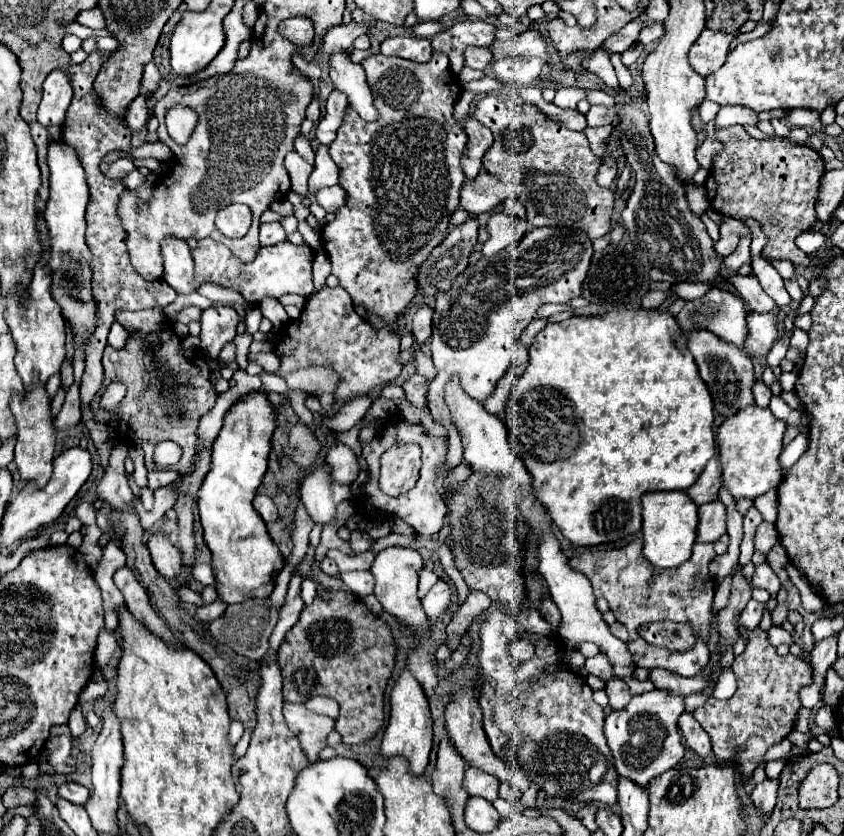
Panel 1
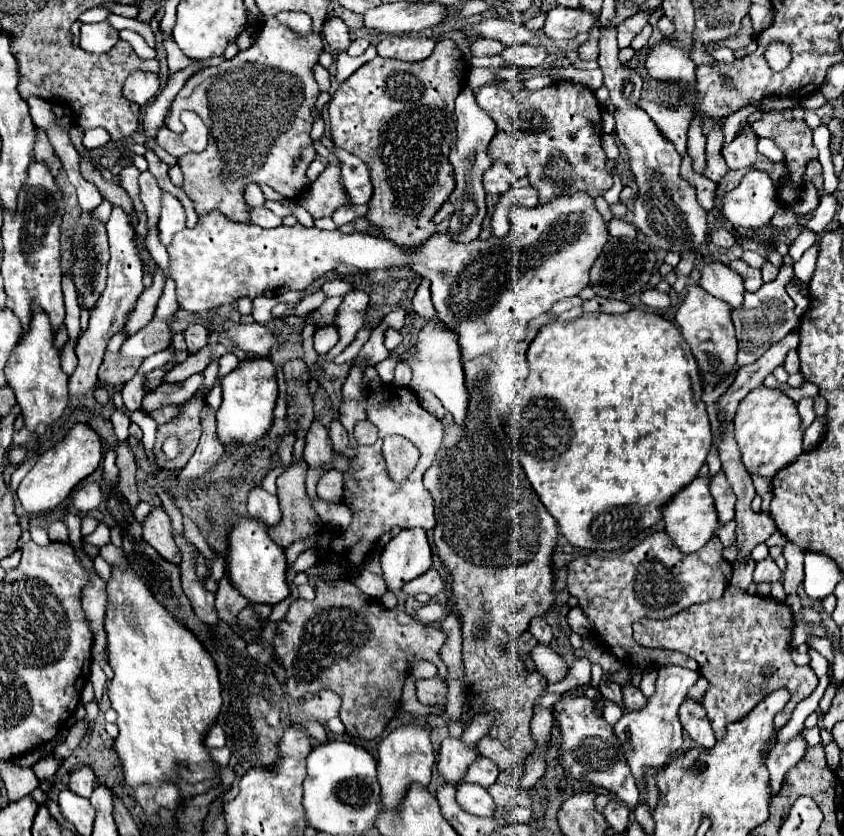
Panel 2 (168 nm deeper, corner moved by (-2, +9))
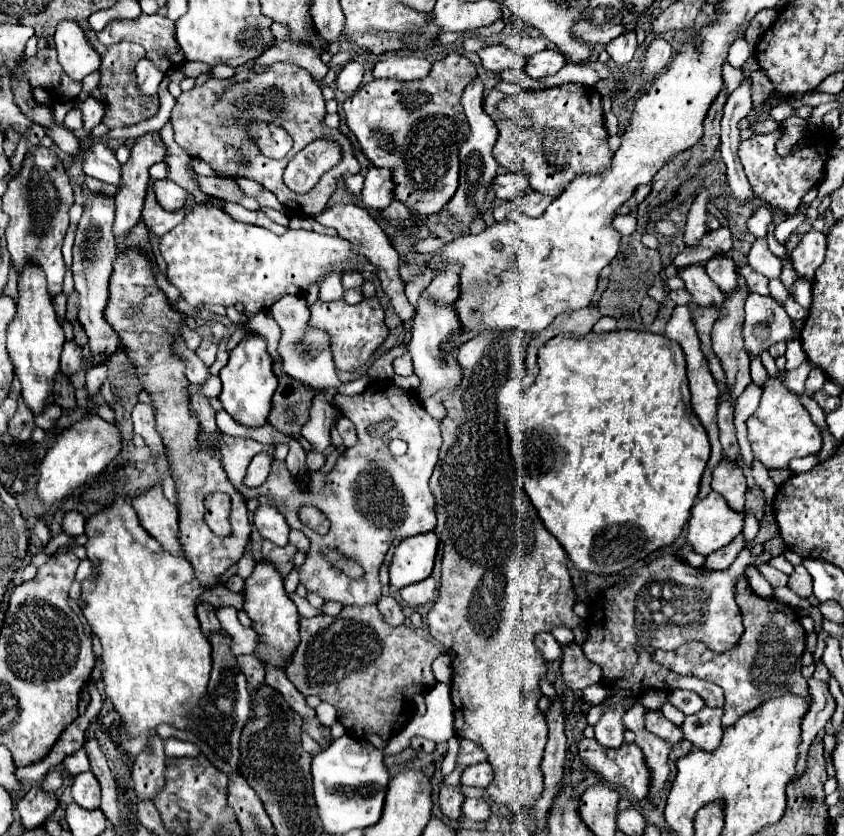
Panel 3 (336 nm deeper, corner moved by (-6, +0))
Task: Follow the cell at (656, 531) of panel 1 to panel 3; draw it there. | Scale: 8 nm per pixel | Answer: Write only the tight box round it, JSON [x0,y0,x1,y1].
[684,492,744,556]

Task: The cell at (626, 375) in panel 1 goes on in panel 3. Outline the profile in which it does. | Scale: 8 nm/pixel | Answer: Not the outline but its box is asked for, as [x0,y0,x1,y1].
[506,330,710,574]

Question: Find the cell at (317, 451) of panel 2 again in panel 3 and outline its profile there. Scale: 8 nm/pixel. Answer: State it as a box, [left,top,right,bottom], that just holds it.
[302,394,336,454]

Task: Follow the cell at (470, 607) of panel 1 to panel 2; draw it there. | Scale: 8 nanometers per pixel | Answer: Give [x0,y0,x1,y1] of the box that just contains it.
[274,581,448,739]

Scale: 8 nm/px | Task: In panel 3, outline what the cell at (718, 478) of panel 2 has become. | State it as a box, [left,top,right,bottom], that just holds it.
[712,458,746,512]

